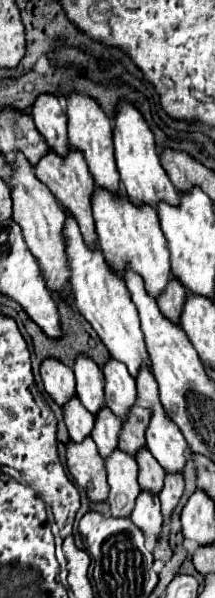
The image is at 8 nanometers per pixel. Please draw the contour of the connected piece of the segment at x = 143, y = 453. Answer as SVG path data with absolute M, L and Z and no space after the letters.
M142 447L136 453L136 463L138 463L138 483L140 487L146 487L148 491L158 493L162 489L162 479L164 479L164 469L162 465L154 459L154 455L148 451L148 447Z

